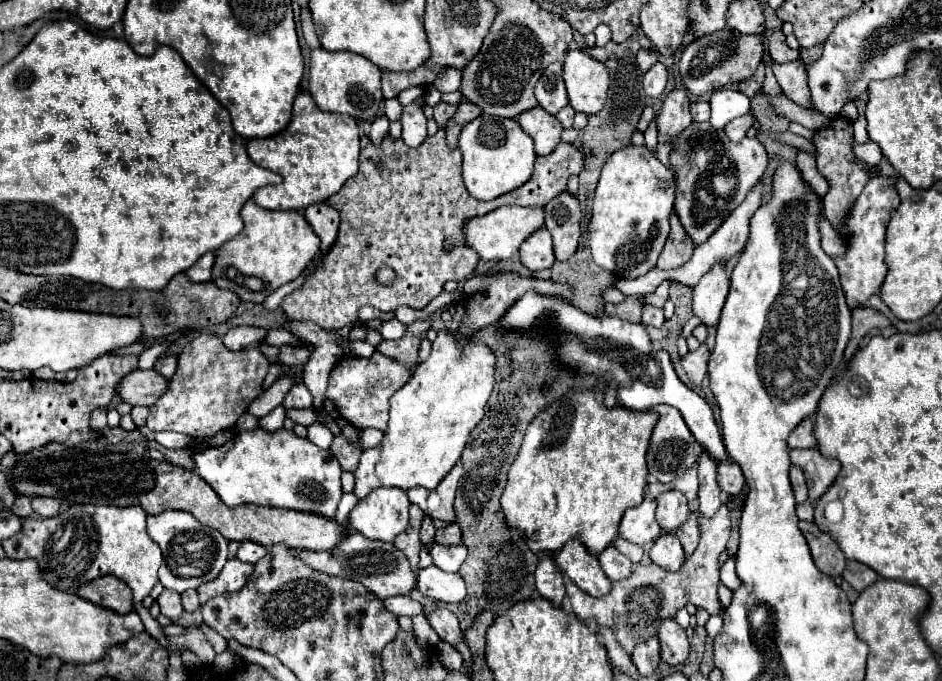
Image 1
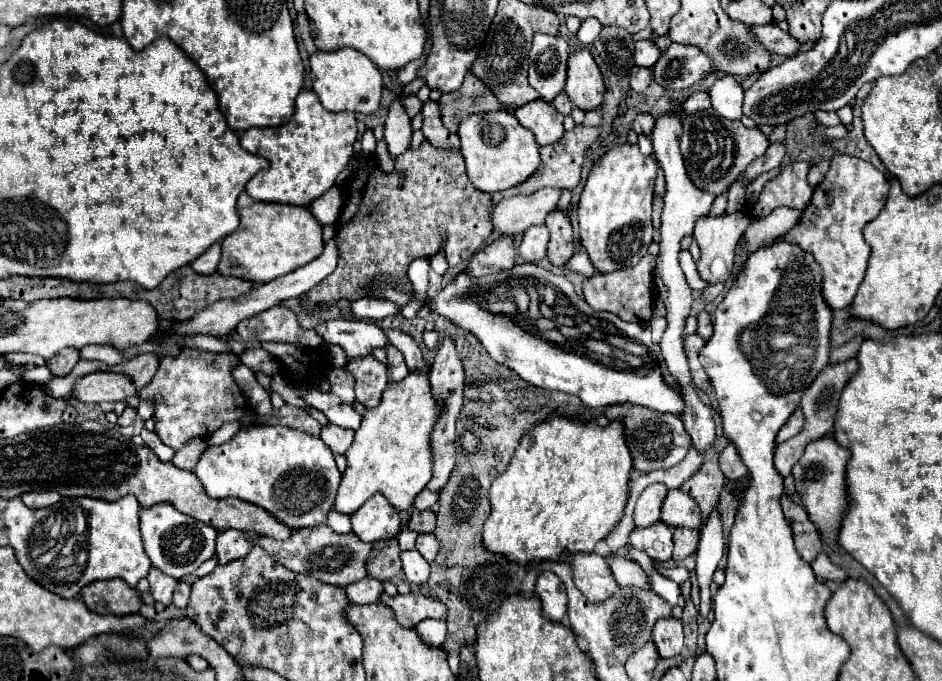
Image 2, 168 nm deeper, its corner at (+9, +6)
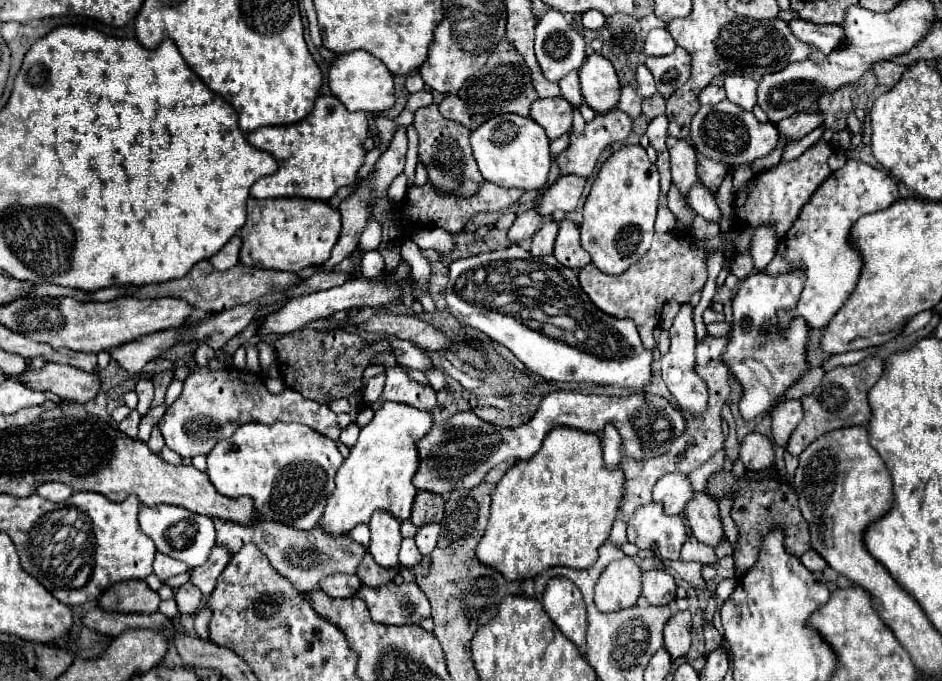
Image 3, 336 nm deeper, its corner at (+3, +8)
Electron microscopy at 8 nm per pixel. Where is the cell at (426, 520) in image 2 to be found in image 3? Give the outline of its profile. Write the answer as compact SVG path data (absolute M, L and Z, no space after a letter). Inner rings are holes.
M418 490L412 506L412 516L410 522L420 528L424 524L440 522L444 516L444 500L438 494L430 494L426 490Z

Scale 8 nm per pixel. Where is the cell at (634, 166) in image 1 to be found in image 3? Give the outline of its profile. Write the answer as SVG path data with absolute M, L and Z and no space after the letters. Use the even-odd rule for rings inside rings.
M624 146L604 162L586 198L584 220L580 224L582 248L602 272L622 274L646 254L654 236L658 194L658 170L642 146Z

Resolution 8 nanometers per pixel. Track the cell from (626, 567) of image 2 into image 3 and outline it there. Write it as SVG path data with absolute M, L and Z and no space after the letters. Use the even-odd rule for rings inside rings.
M648 570L642 574L642 596L652 606L666 606L676 600L676 580L664 570Z

